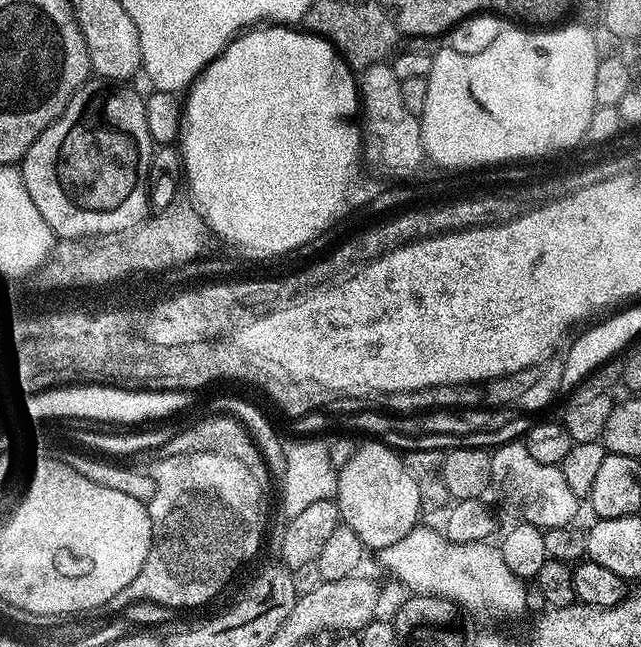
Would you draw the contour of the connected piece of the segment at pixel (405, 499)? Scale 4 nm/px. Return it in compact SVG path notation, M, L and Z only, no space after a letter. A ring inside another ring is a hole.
M383 442L361 443L357 447L350 462L338 470L334 499L340 508L341 521L362 538L368 550L389 548L394 542L402 542L402 538L421 523L418 482L409 472L401 453Z

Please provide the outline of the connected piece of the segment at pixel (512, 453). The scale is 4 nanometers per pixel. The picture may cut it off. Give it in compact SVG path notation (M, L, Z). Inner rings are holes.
M522 442L501 444L492 452L490 462L492 483L508 495L508 500L520 511L519 519L541 530L571 525L576 519L581 501L566 486L562 470L555 464L538 462Z

